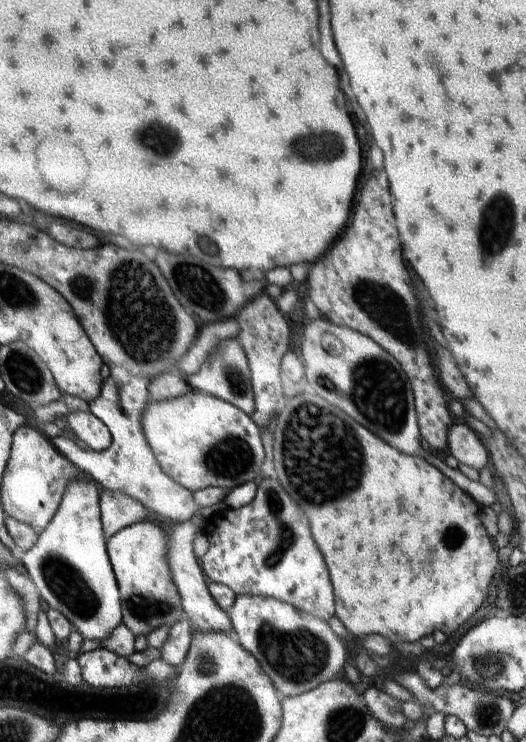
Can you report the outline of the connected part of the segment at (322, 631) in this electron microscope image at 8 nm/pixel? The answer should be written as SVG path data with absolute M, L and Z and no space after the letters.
M236 595L232 608L228 610L232 632L238 642L257 662L262 671L272 680L280 696L294 697L317 688L349 664L350 650L346 642L338 637L326 621L320 621L306 612L297 610L271 597Z

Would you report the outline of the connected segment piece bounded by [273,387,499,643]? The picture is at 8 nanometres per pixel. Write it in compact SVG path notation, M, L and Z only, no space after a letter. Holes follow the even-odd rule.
M300 387L297 390L297 395L284 403L275 424L278 424L278 430L274 432L273 463L276 472L278 472L278 482L288 492L288 496L302 508L304 516L310 522L312 536L314 536L320 552L326 558L327 570L330 570L329 576L332 586L334 586L334 594L336 594L335 616L352 635L363 640L371 634L379 634L390 639L392 643L419 642L421 638L430 636L434 630L452 634L482 606L486 592L492 588L492 582L498 576L499 560L498 552L494 550L492 540L488 537L489 534L486 533L486 529L479 519L481 505L474 498L420 456L402 454L361 424L356 424L350 416L344 416L344 412L340 412L336 406L330 406L326 400L322 400L320 396L316 396L306 387ZM302 450L308 450L308 458L294 456L294 452L302 452Z

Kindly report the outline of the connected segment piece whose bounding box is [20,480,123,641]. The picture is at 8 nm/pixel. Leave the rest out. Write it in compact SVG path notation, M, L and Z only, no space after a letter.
M72 480L66 486L62 502L42 530L35 548L21 555L30 579L37 588L43 604L64 614L84 640L104 641L123 623L120 592L118 582L110 565L106 548L106 538L101 525L99 505L99 487L92 480Z

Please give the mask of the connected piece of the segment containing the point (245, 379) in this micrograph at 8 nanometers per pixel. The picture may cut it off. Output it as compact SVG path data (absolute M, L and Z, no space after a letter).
M229 334L228 338L222 338L222 342L208 354L208 358L202 362L196 374L181 377L192 389L225 400L243 410L248 416L254 412L253 386L248 358L233 334Z

